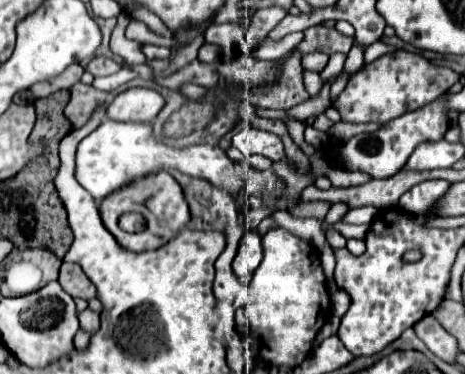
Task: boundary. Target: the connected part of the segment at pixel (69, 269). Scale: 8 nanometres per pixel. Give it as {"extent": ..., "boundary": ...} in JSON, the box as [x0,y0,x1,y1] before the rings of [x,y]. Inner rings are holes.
{"extent":[59,263,97,301],"boundary":[[[63,263],[61,265],[59,283],[71,297],[79,297],[85,301],[97,297],[97,289],[91,285],[91,281],[83,273],[83,269],[75,263]]]}

